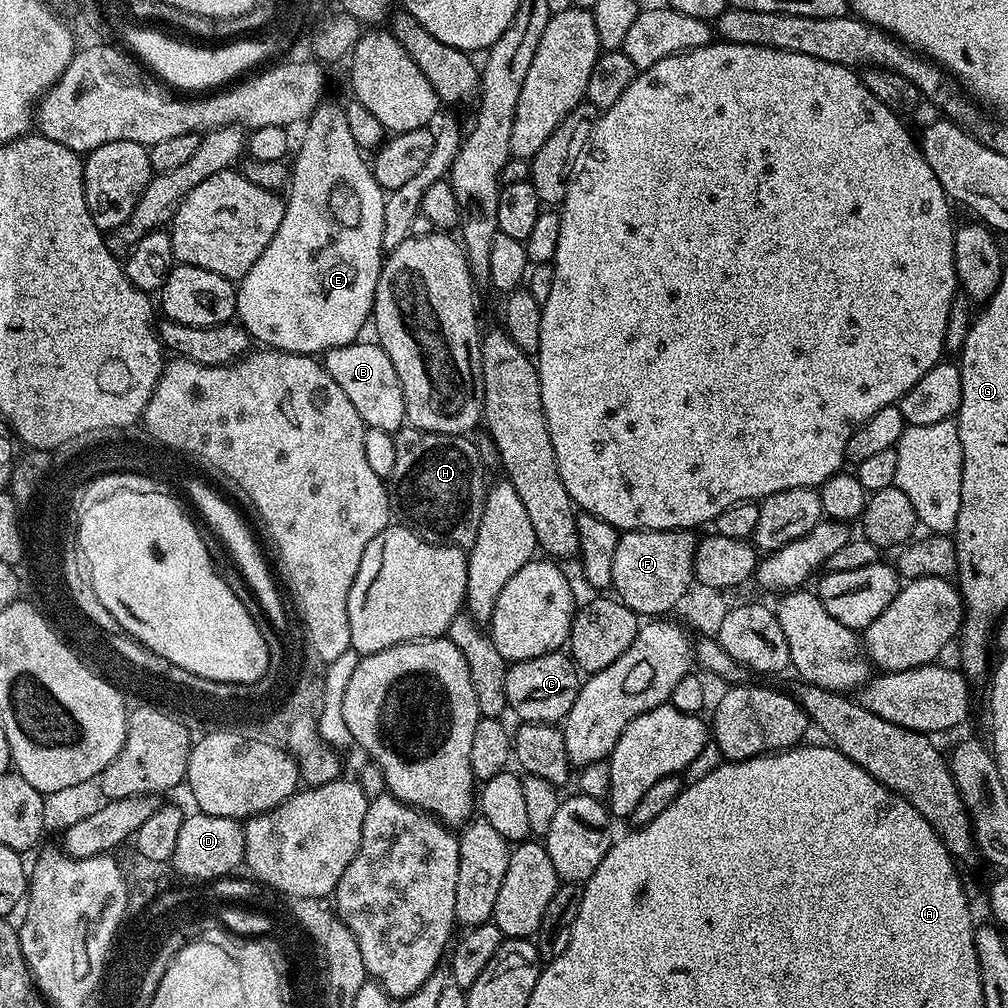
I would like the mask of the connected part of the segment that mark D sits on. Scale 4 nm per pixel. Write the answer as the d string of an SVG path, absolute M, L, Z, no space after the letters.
M199 810L185 815L182 830L178 830L178 843L174 846L171 867L176 867L192 880L213 882L220 877L231 877L236 867L244 864L244 824L238 820L211 816Z

